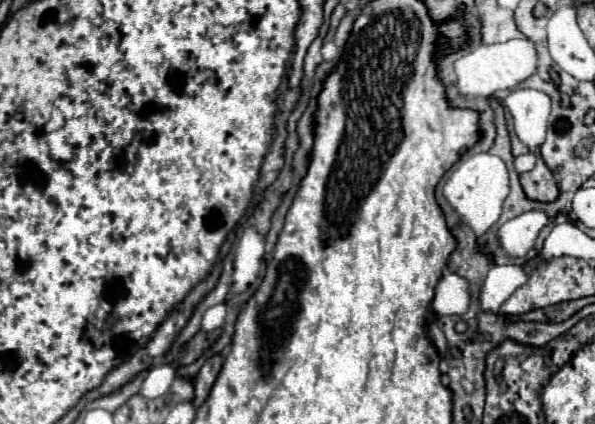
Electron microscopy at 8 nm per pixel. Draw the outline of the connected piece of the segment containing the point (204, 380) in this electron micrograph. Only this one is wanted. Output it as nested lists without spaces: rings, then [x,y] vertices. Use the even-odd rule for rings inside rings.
[[[217,353],[217,355],[213,355],[213,357],[209,357],[205,361],[205,365],[201,367],[201,371],[193,379],[193,383],[195,383],[195,397],[193,397],[195,407],[199,407],[207,399],[207,395],[209,395],[215,379],[217,379],[217,373],[219,373],[221,365],[223,365],[223,355]]]

